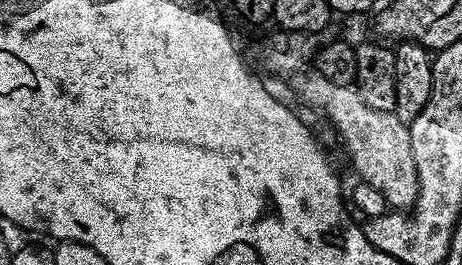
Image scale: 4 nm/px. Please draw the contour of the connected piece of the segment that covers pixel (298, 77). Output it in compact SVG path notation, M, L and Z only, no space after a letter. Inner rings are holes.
M306 69L300 73L294 74L293 91L309 107L314 107L321 115L326 115L333 122L333 127L337 130L337 135L341 138L341 143L345 146L345 151L349 154L349 163L357 170L356 178L367 185L375 185L379 193L383 193L386 204L393 209L412 208L413 202L417 199L419 193L419 173L415 169L415 153L411 153L411 137L409 128L396 111L380 111L371 109L363 97L359 97L356 86L335 85L323 73L316 69Z

